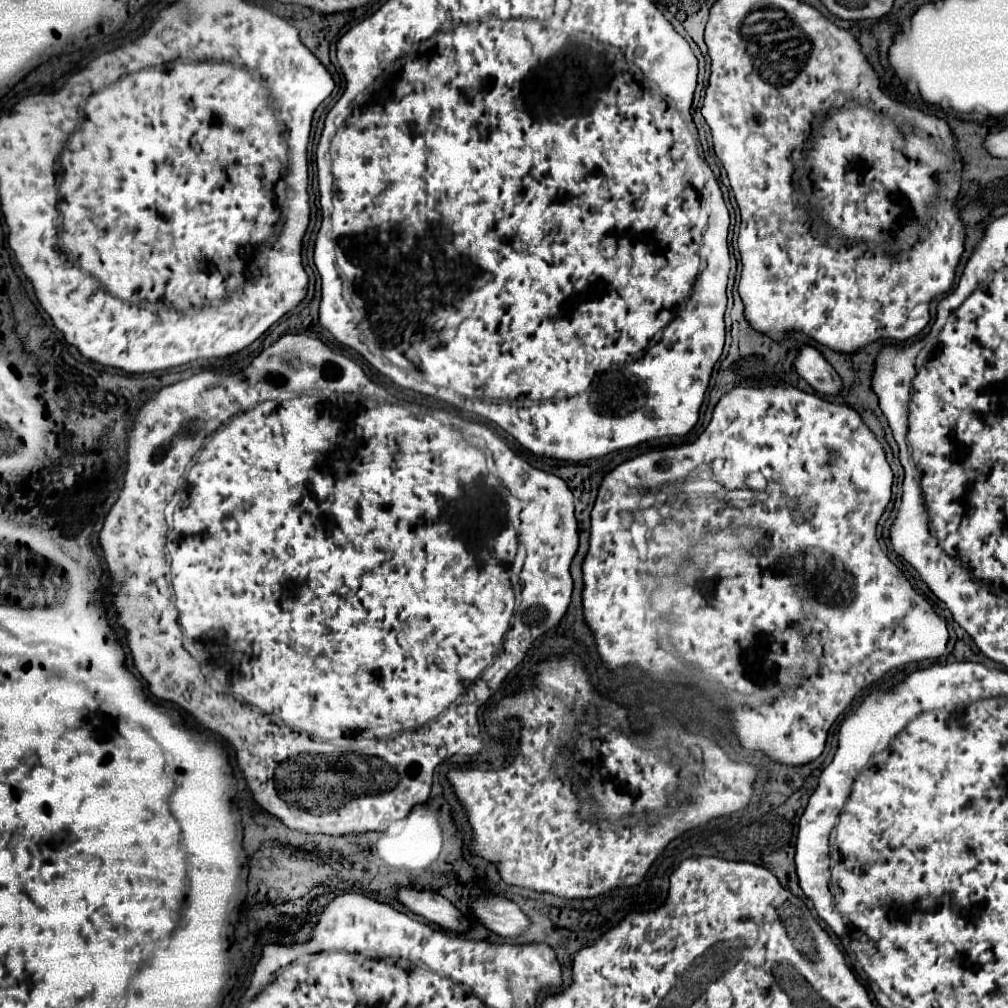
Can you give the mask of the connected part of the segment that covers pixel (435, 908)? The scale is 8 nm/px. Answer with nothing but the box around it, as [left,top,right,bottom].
[397,887,469,933]

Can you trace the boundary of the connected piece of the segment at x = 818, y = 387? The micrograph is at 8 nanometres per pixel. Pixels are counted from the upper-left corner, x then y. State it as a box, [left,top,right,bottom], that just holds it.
[795,345,841,395]

